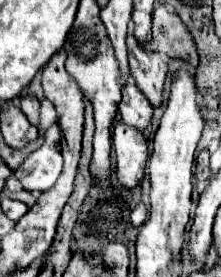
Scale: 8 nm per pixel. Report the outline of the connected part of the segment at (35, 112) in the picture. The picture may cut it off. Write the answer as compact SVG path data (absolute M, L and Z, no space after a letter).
M23 93L21 95L21 101L19 101L19 107L21 111L27 115L27 119L39 127L39 101L35 95L29 95L29 93Z

